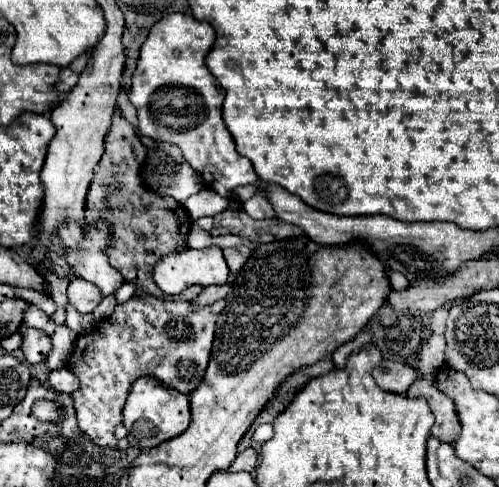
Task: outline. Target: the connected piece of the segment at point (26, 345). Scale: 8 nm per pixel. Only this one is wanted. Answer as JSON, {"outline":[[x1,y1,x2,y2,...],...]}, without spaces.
{"outline":[[21,328,21,332,25,332,25,340,23,340,21,350,23,350,27,362,31,362,31,364,43,362,53,348,51,338,39,328]]}

